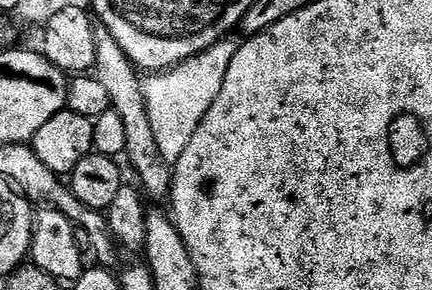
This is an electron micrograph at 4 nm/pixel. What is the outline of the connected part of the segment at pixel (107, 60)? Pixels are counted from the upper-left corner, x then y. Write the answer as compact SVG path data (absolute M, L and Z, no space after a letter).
M101 32L96 35L95 64L92 69L92 77L105 89L105 93L111 102L111 108L120 116L123 131L125 132L125 146L123 148L124 159L127 158L130 166L135 170L141 184L141 190L146 199L163 201L170 195L171 175L170 169L159 166L161 155L149 128L147 110L144 108L143 91L140 77L135 76L136 71L130 59L124 54L124 50L113 41L111 35Z

